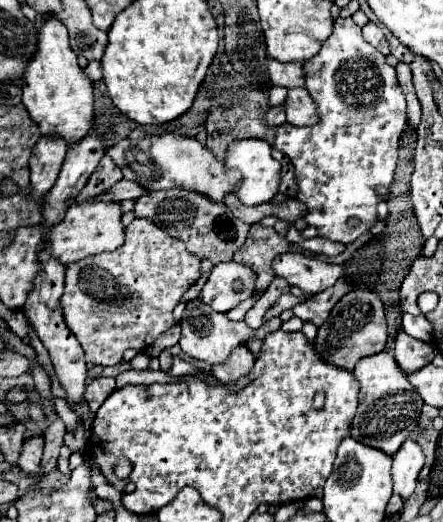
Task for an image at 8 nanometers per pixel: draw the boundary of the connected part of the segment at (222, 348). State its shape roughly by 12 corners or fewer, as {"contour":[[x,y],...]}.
{"contour":[[189,308],[181,350],[221,364],[253,330],[221,312]]}

